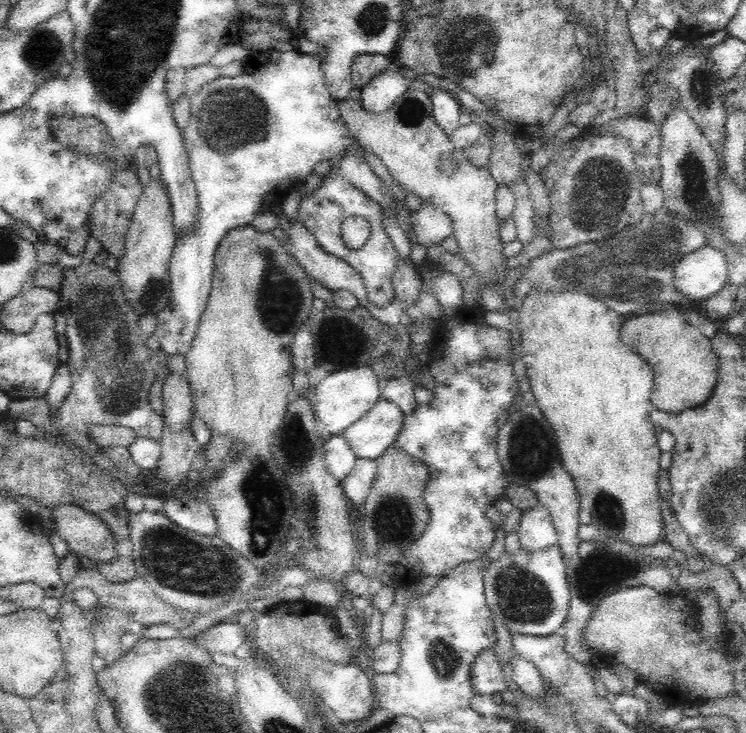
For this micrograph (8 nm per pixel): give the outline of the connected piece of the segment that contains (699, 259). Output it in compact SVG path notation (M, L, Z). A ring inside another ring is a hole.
M706 244L684 254L672 268L672 281L685 300L706 300L729 283L726 257Z

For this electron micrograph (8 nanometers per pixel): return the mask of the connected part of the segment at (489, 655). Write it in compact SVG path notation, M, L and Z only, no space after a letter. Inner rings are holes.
M484 649L470 666L470 683L475 694L496 694L506 691L502 665L496 653L491 649Z

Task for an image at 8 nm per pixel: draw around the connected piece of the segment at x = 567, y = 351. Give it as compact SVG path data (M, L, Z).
M532 289L523 303L518 308L519 316L513 325L520 330L521 344L516 347L516 357L522 357L526 367L525 376L530 381L531 390L535 396L535 402L547 421L552 425L556 435L558 450L562 464L570 477L574 479L574 485L580 495L580 508L587 509L592 515L592 523L599 529L599 533L604 537L616 537L631 546L647 544L653 545L660 538L664 538L667 526L663 523L661 502L658 493L658 471L660 470L659 456L662 453L659 449L657 433L654 431L654 423L649 417L650 414L650 392L652 392L652 370L648 362L644 362L638 354L630 350L620 338L620 328L628 320L626 316L616 314L614 310L608 308L600 299L595 299L586 291L559 290L559 291L538 291Z

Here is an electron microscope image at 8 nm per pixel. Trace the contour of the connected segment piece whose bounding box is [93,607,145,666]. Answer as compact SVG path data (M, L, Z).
M116 609L100 611L98 622L95 624L93 641L95 642L96 655L104 658L106 666L116 662L126 650L121 646L121 637L133 633L141 637L144 626L125 616Z

